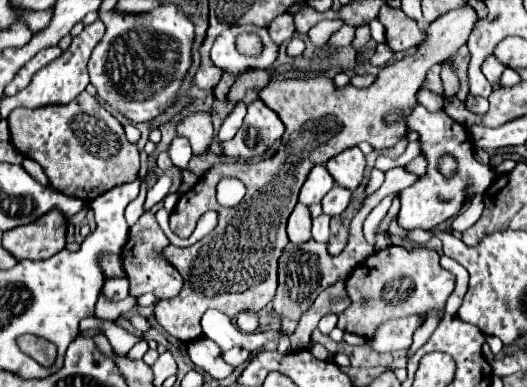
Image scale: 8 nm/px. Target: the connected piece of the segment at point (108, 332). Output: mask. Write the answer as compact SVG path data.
M98 316L84 318L84 320L80 322L82 332L86 330L86 326L94 326L94 328L98 328L98 330L110 340L110 344L112 344L112 348L114 348L116 354L126 354L136 342L142 340L142 338L138 338L138 336L126 332L124 328L116 326L112 320L104 320L104 318L98 318Z

